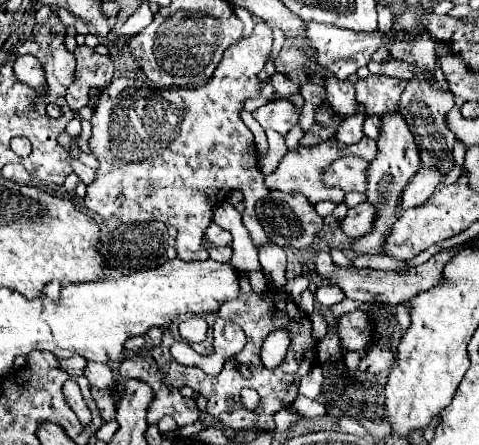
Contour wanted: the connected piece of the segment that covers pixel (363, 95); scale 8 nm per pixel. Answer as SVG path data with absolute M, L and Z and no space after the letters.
M369 75L355 83L357 101L365 107L367 115L383 117L389 111L395 111L399 97L405 91L405 79L395 79L387 75Z

